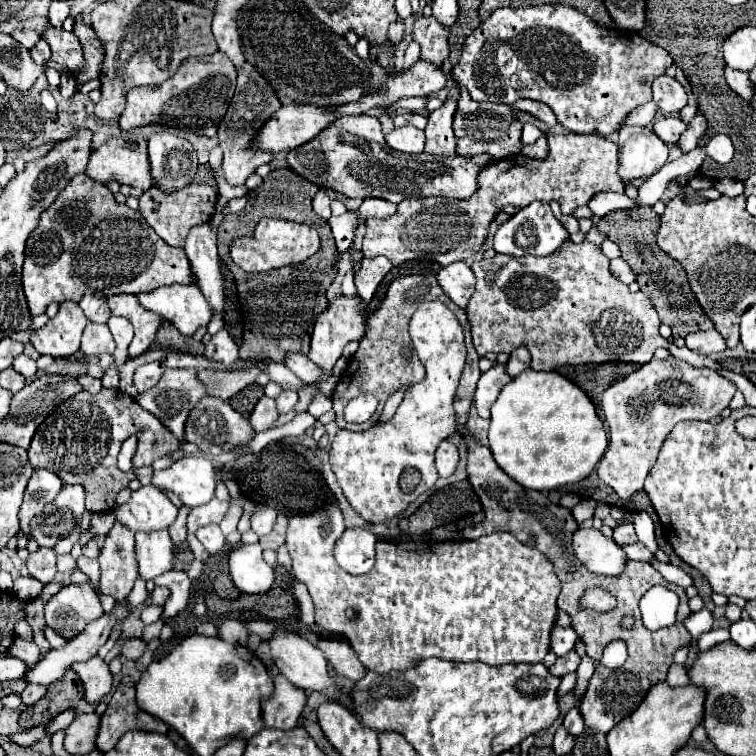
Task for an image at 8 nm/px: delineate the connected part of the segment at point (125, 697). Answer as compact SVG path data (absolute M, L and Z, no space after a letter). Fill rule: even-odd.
M122 677L122 681L118 683L118 687L116 687L116 691L108 703L106 713L100 717L96 749L102 753L110 751L128 729L164 733L180 749L190 751L188 743L170 725L166 725L164 721L152 717L150 713L144 713L138 709L136 697L134 697L134 681L130 677Z

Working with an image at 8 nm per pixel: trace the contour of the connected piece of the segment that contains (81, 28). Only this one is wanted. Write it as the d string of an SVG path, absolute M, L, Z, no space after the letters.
M76 19L74 33L78 35L84 49L84 71L76 77L76 87L80 87L82 83L96 79L100 75L100 61L104 61L104 47L100 47L96 33L92 31L90 25L84 25L82 19Z

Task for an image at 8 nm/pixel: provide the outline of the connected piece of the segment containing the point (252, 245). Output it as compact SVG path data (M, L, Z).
M264 217L258 221L252 237L242 237L242 239L232 241L230 257L244 271L268 273L268 271L286 267L288 261L290 261L290 265L298 265L300 261L306 261L308 257L312 257L318 249L320 249L320 237L318 237L316 229L312 229L310 225L284 221L284 219L276 219L276 217Z

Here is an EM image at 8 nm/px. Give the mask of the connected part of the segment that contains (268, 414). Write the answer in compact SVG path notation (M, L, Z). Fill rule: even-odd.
M262 397L256 407L254 413L250 415L250 423L252 427L256 427L256 431L266 431L270 427L274 427L278 419L278 411L276 411L276 401L270 397Z

